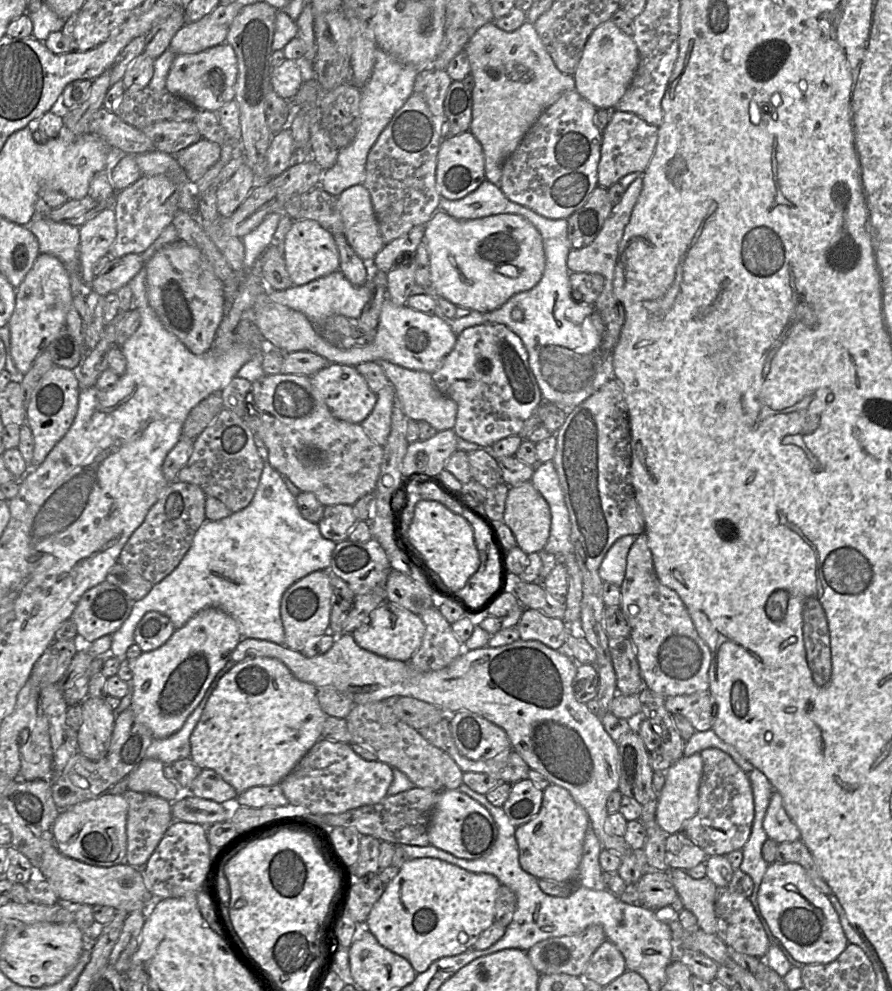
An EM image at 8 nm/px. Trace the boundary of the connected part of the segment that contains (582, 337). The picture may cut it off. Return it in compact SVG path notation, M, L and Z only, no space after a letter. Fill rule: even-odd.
M485 179L473 192L457 200L440 197L439 209L458 220L471 220L498 214L518 214L526 218L539 231L544 246L545 269L540 281L530 290L513 295L499 308L479 312L472 310L468 315L456 318L457 306L443 297L436 297L437 304L442 310L444 318L449 321L452 331L458 336L464 329L481 324L504 324L511 329L520 339L528 352L529 366L540 388L543 401L548 401L558 406L569 414L576 406L599 390L608 380L613 378L612 353L602 351L602 338L604 324L602 318L593 304L576 302L571 295L569 283L570 271L567 268L567 256L571 248L567 240L567 219L550 219L537 212L509 200L499 185ZM518 307L523 310L522 321L514 321L511 311Z

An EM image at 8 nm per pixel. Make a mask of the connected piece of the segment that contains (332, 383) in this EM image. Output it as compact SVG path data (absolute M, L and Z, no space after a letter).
M328 363L324 368L313 374L310 379L331 413L338 419L360 424L367 418L376 404L377 394L370 389L355 366Z

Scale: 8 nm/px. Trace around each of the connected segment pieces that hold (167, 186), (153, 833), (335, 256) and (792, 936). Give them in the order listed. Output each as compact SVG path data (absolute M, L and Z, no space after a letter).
M142 175L131 186L119 191L113 198L116 238L109 250L109 256L120 258L128 254L141 254L172 223L179 210L178 192L173 182L164 175Z
M129 789L123 793L123 797L128 803L125 862L132 867L143 868L174 821L171 813L172 802L152 794L134 792Z
M311 219L294 220L284 243L286 269L294 285L307 284L317 278L339 270L339 251L333 235Z
M769 864L759 886L757 902L773 936L803 965L833 962L848 946L833 905L815 887L800 864Z

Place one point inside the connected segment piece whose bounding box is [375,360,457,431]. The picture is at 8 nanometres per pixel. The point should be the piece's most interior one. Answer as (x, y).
(420, 399)

